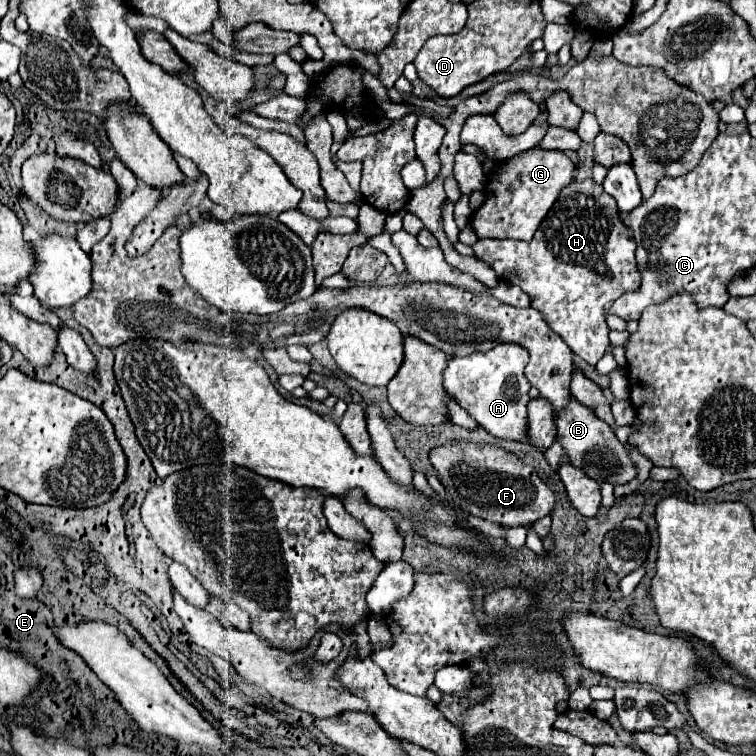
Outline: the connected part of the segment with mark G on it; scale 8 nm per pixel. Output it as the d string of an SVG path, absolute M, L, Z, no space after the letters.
M536 144L530 150L498 162L494 172L486 176L486 200L476 212L472 212L470 226L478 238L532 240L542 218L556 202L562 188L574 180L576 166L562 150L544 150L540 144Z

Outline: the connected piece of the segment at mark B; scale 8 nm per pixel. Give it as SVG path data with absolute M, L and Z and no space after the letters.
M572 394L568 396L568 404L562 410L554 410L554 422L558 426L558 442L562 444L570 462L594 480L624 484L636 476L636 468L628 458L626 446L618 442L612 428L604 420L600 420L590 408L580 404Z

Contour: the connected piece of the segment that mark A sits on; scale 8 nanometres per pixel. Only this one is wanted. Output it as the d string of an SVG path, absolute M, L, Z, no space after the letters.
M498 344L488 352L472 352L468 356L452 356L442 372L444 378L444 388L450 392L456 402L482 426L486 428L492 436L496 438L510 438L510 440L524 440L526 438L526 404L528 404L528 390L532 388L530 382L524 376L524 368L530 360L530 354L526 348L520 344Z

